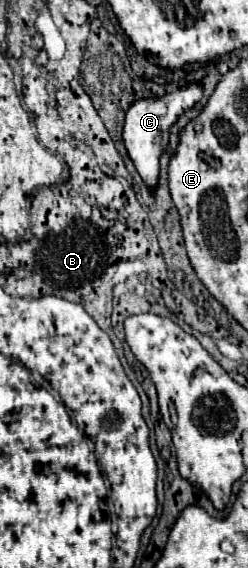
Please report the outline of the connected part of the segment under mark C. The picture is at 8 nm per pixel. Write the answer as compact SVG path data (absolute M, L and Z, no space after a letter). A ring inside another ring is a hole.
M192 83L190 87L186 89L180 89L176 93L168 93L160 99L142 99L142 101L136 101L128 113L126 113L126 123L124 123L124 143L126 143L126 149L128 149L128 155L130 159L134 161L140 177L144 179L144 183L150 187L150 189L156 189L158 187L158 175L160 175L160 155L162 151L168 147L168 141L170 141L170 129L172 125L178 121L178 117L192 109L198 101L202 99L202 89Z

